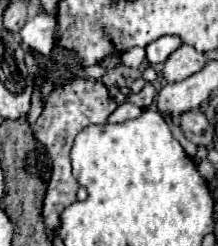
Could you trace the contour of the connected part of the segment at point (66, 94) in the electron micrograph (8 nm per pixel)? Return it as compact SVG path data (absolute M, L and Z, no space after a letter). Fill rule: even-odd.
M74 78L66 86L54 88L54 92L50 94L44 106L42 116L32 126L34 138L44 144L52 160L52 178L46 190L46 200L44 200L44 210L42 210L44 224L48 230L54 230L60 224L60 212L76 200L78 180L72 176L72 168L70 168L70 150L72 150L74 138L92 124L106 124L108 116L116 110L116 106L118 106L116 100L110 96L108 88L102 82Z

